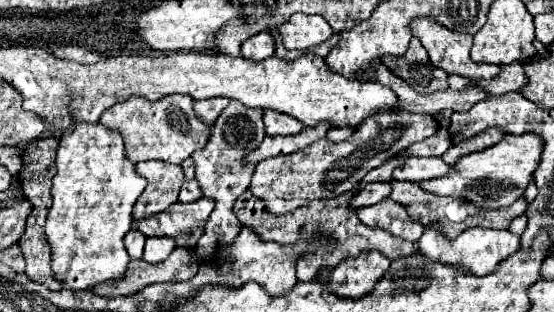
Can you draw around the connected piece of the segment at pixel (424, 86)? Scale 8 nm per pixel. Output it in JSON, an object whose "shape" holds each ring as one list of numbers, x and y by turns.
{"shape":[[419,38,411,40,409,50,399,56,399,60,389,56,383,58,383,64,417,92,435,92,447,88,447,72,429,64,429,56]]}

